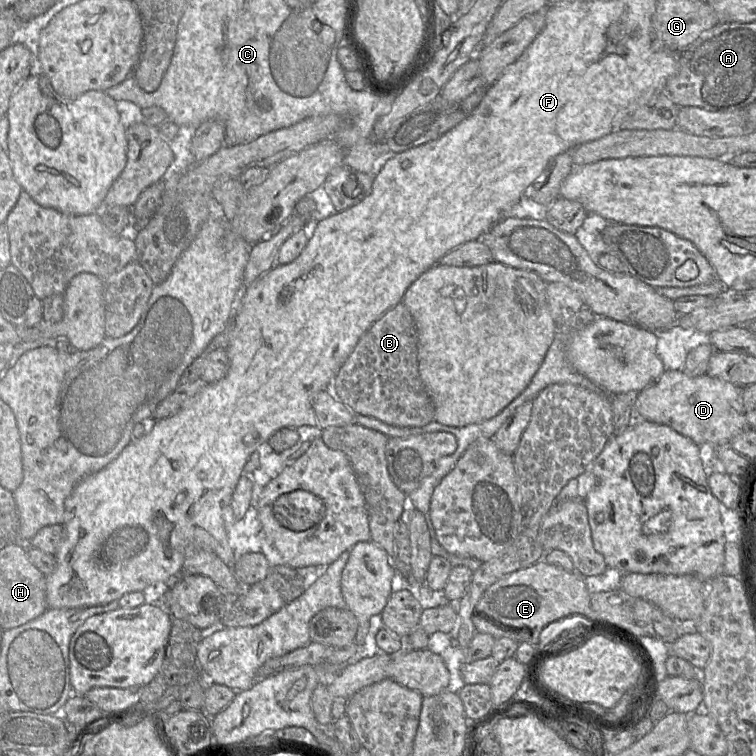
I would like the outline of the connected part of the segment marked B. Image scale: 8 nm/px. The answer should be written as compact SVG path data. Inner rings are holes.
M402 302L384 313L361 336L354 350L334 377L339 399L351 410L398 427L421 427L434 421L433 402L420 378L415 321Z

